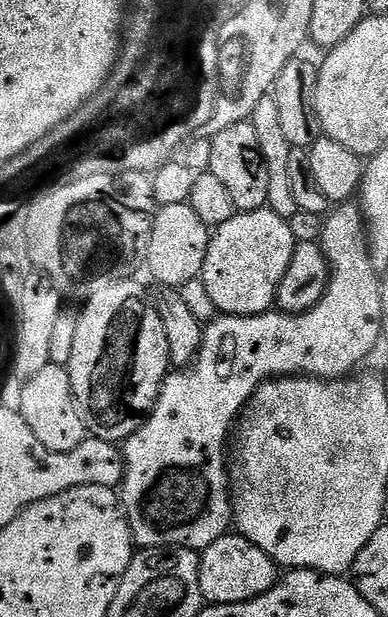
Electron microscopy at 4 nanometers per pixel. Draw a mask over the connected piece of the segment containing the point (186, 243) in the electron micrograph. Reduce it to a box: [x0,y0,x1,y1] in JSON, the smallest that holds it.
[146,203,210,287]

